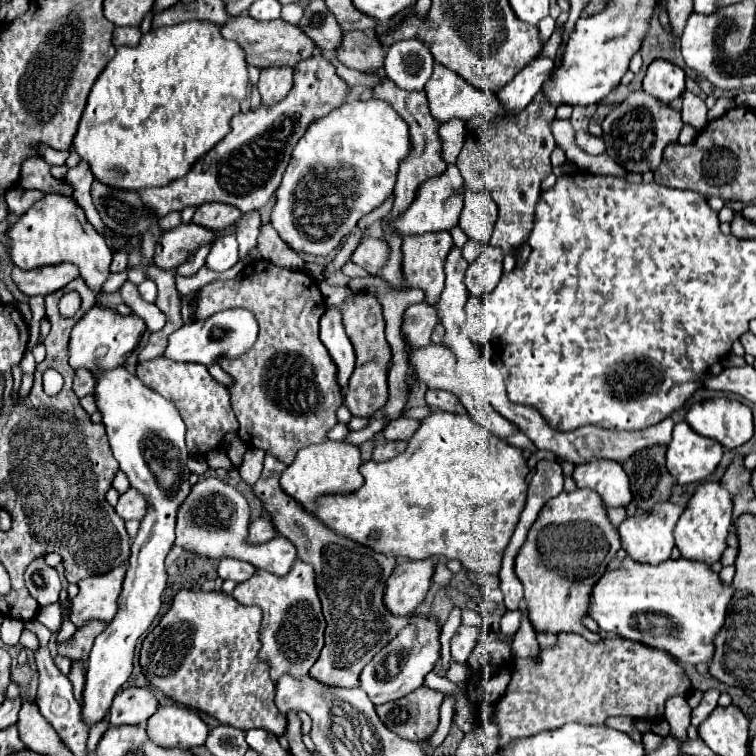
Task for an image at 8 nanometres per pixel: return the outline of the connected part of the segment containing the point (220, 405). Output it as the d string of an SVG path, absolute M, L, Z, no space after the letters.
M158 357L146 363L138 363L136 375L146 387L172 401L186 423L186 447L192 457L202 457L208 451L222 449L226 433L238 431L236 415L230 407L230 393L224 385L216 383L208 369L200 363L174 363L166 357Z

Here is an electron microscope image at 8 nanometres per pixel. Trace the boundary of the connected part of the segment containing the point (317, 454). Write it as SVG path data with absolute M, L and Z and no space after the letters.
M322 441L318 445L304 447L296 453L292 465L282 473L280 485L286 495L298 501L308 513L316 515L316 501L324 495L348 495L364 485L364 477L360 475L360 449L356 445L344 441Z

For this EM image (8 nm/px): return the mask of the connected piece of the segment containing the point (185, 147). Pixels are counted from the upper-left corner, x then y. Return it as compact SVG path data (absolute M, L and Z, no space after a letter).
M186 21L152 29L140 39L138 47L120 47L92 85L72 149L90 165L94 179L112 189L136 191L180 179L204 153L228 135L230 119L240 113L246 97L246 69L244 51L234 41L220 37L220 25Z

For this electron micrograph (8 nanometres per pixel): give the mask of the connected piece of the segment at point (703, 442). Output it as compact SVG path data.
M676 423L666 451L666 467L676 483L696 483L706 479L722 459L722 445L692 431L688 423Z

